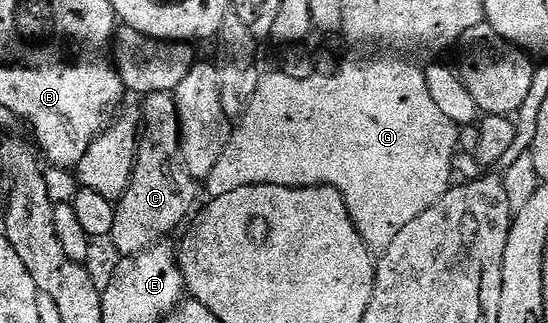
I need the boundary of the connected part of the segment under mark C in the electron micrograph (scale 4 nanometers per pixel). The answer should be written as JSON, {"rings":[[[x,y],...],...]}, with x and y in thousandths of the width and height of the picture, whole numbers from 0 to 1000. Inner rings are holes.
{"rings":[[[279,285],[265,300],[261,334],[255,334],[255,418],[252,427],[252,480],[245,498],[245,536],[237,570],[221,619],[214,622],[210,697],[197,740],[212,762],[223,799],[254,793],[277,762],[297,752],[308,718],[318,718],[339,681],[339,666],[354,644],[354,560],[339,533],[328,492],[328,437],[325,427],[325,344],[316,294],[307,285]]]}

